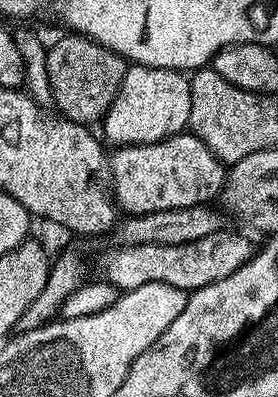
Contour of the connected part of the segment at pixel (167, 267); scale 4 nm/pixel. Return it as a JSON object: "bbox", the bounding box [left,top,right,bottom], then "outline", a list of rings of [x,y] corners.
{"bbox":[104,230,255,290],"outline":[[[222,230],[199,238],[199,242],[187,242],[183,246],[159,246],[158,244],[127,244],[114,247],[114,252],[105,256],[104,279],[119,290],[147,286],[147,282],[163,282],[167,286],[179,286],[196,290],[235,274],[253,257],[255,244],[245,236]]]}

